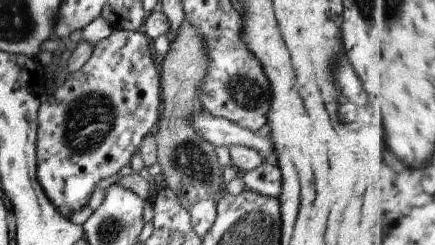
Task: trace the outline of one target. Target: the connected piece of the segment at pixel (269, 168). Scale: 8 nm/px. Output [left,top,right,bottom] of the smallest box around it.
[239,161,280,199]

